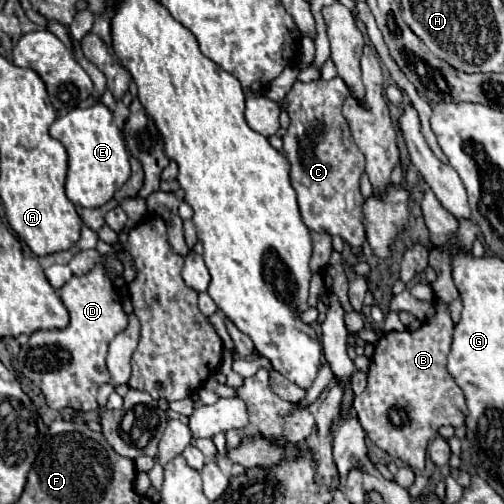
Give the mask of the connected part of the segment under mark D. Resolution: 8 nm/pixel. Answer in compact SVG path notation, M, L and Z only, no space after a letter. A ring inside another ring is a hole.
M101 263L81 277L73 275L59 289L59 297L71 315L69 325L65 329L35 331L17 355L19 371L43 391L51 409L71 407L77 411L95 411L99 407L95 401L99 385L111 381L105 365L107 347L127 327L127 315Z

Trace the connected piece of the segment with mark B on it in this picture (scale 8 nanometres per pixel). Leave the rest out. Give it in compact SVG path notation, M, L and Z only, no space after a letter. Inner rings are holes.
M437 303L435 317L423 323L421 329L385 333L375 345L367 387L353 401L353 409L367 437L381 451L419 471L425 467L427 443L439 435L439 427L459 427L467 417L463 391L445 367L451 335L453 321L449 317L449 307L443 303Z

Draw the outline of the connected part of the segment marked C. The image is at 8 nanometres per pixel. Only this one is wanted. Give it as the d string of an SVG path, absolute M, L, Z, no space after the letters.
M337 75L331 81L295 81L293 89L281 101L289 113L291 125L283 137L283 155L291 163L291 185L297 191L301 219L311 231L343 237L353 251L359 251L365 241L363 197L359 181L365 171L365 157L353 143L349 125L341 115L343 101L349 97L349 87Z

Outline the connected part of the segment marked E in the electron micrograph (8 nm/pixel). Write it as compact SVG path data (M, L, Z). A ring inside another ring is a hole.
M103 103L69 111L67 115L55 119L49 133L53 139L63 143L69 155L65 195L73 205L101 207L109 199L113 199L115 191L129 179L129 155L125 151L121 131L113 121L113 113Z

